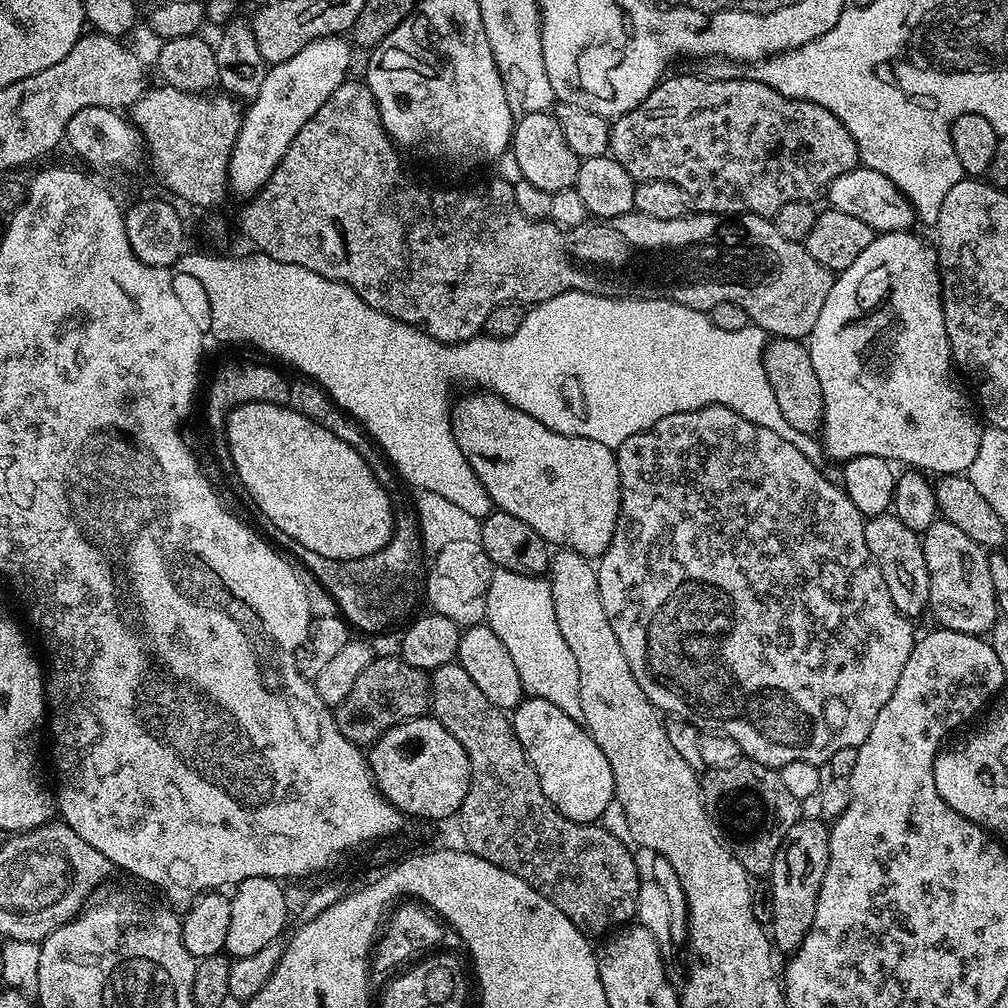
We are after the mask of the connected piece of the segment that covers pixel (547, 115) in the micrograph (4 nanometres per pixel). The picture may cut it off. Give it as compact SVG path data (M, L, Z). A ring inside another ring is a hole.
M551 111L526 112L515 121L510 156L518 162L523 180L538 186L538 190L561 192L573 187L578 178L581 159L570 150L570 142L566 142L566 134L562 134L562 126Z

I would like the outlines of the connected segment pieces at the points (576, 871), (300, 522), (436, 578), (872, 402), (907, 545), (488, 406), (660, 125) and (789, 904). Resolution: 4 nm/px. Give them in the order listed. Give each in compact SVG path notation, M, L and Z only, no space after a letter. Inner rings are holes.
M453 662L438 666L430 673L430 679L431 715L442 722L454 738L458 738L466 750L472 771L472 783L468 785L468 793L458 813L460 832L464 835L463 847L478 858L522 878L522 882L554 902L554 906L558 906L558 910L574 922L576 929L589 938L603 937L609 930L627 925L636 916L638 890L642 883L642 875L632 857L633 849L618 842L618 838L614 838L614 834L607 832L599 823L574 822L549 802L546 794L542 794L542 782L538 782L538 774L534 774L534 766L528 761L522 742L518 742L514 734L509 713L494 706L478 690L477 683L466 674L461 664Z
M250 402L240 404L233 409L227 418L227 433L229 450L233 456L238 481L240 480L241 486L248 491L249 498L256 503L257 510L262 514L261 517L274 522L278 529L282 530L284 534L288 534L292 544L301 544L306 546L306 550L314 550L314 554L322 554L322 558L334 558L335 560L366 558L375 552L385 551L391 545L392 534L396 526L393 497L380 485L380 480L370 470L370 466L364 461L362 454L358 454L358 450L354 450L354 446L342 442L342 438L338 438L333 432L326 430L317 421L312 421L303 413L296 412L292 407L270 402Z
M479 540L471 541L453 541L445 545L442 550L435 553L433 564L429 565L425 577L425 601L432 606L431 611L435 615L450 618L455 624L462 628L474 626L483 623L486 618L486 598L488 597L489 584L492 581L494 565L490 562L489 556L485 554L484 548Z
M909 230L906 232L881 232L879 234L873 235L870 246L866 246L866 250L862 250L862 254L858 254L858 258L854 258L854 262L850 262L850 266L846 266L846 270L842 270L833 279L832 285L830 286L830 294L826 294L826 302L822 306L822 314L818 314L818 322L814 322L814 330L812 333L806 337L806 347L808 353L810 354L810 362L814 362L814 370L818 374L818 378L822 382L822 398L824 399L824 422L822 425L822 443L824 446L825 453L829 457L832 456L839 462L847 462L850 460L857 460L860 456L880 456L884 460L889 462L897 462L904 456L904 451L907 448L920 448L920 464L919 467L923 469L925 473L939 474L940 476L954 476L957 474L967 473L971 464L974 462L974 458L978 455L978 448L980 442L980 436L982 431L982 420L978 415L977 409L974 407L973 401L967 400L964 397L964 392L962 389L956 385L957 377L954 375L954 365L952 362L952 347L948 341L948 335L946 334L946 318L944 317L944 302L942 299L942 293L940 291L940 261L936 259L936 250L931 243L928 244L920 236L915 236L915 231Z
M891 511L883 512L881 516L867 517L864 533L872 562L878 566L882 582L886 582L886 590L890 590L890 598L894 598L894 606L898 606L901 614L909 618L922 615L930 604L930 574L926 570L921 533L910 530L910 526L905 526L902 518Z
M491 390L469 392L472 392L469 396L455 401L452 436L493 505L499 511L514 514L514 518L522 518L549 545L563 546L589 558L603 556L620 513L620 475L615 451L602 446L602 442L594 442L594 438L558 434Z
M672 76L661 79L655 90L646 97L634 110L623 112L611 121L608 134L608 150L613 160L630 174L634 181L661 180L662 182L672 182L680 187L690 196L690 202L696 212L714 212L726 216L737 216L739 212L749 212L755 216L773 217L786 202L798 202L806 200L815 201L815 196L823 197L827 193L830 182L838 178L838 174L846 174L860 164L860 155L856 150L856 140L830 110L818 106L809 100L795 100L789 96L778 94L770 86L766 86L760 80L745 78L745 80L707 80L704 76Z
M800 819L778 846L774 854L774 866L770 873L773 914L770 923L770 939L777 953L791 954L812 928L814 914L818 910L818 894L822 890L822 878L826 878L826 866L830 858L829 825L822 820Z

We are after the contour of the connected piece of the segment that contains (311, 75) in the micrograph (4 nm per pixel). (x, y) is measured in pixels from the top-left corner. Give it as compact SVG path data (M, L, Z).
M328 36L302 46L294 58L286 58L286 62L269 67L258 90L258 98L247 105L240 133L230 154L228 186L233 193L251 198L264 189L286 150L290 150L298 130L302 130L302 126L318 114L318 106L322 106L322 102L326 102L326 98L330 98L330 94L349 79L352 52L353 45L344 36Z

